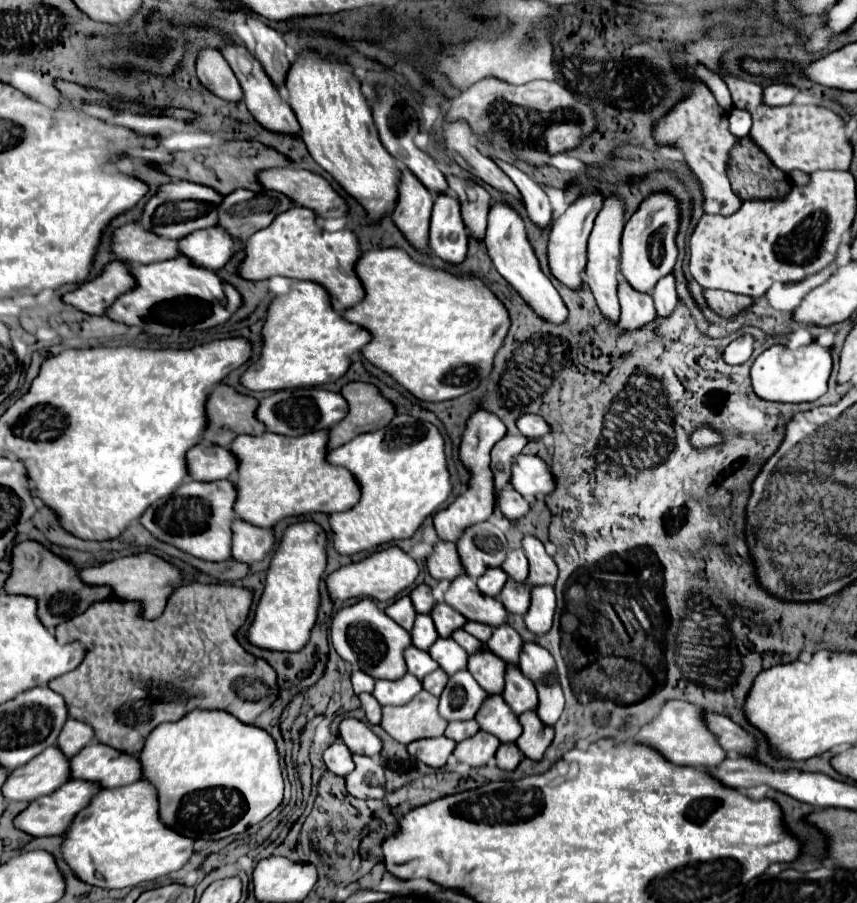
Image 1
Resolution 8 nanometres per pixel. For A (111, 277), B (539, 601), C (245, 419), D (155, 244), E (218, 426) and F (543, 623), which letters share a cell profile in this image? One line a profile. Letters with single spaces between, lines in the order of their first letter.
A
B F
C E
D

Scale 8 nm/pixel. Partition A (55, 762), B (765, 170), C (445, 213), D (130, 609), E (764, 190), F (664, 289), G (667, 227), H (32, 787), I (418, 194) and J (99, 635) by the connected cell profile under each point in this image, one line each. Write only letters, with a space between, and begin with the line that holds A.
A H
B E
C
D J
F
G
I

